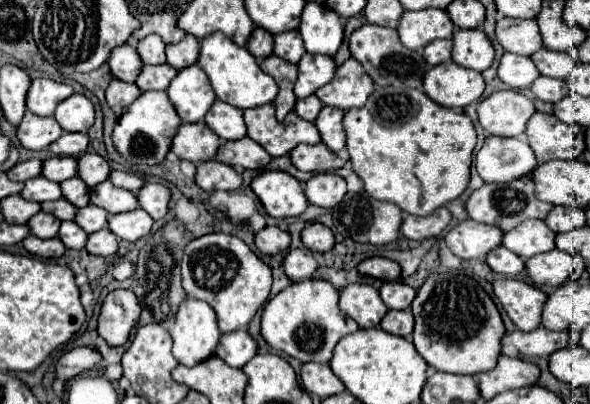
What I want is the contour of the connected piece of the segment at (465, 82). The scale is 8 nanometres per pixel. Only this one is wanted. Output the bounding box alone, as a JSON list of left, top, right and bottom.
[424,62,484,108]

